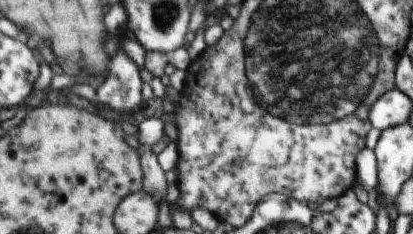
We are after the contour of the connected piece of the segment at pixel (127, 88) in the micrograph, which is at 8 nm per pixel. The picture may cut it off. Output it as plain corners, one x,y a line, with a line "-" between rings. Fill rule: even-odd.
117,52
109,62
109,76
97,86
97,100
122,116
134,116
141,102
139,67
125,53

